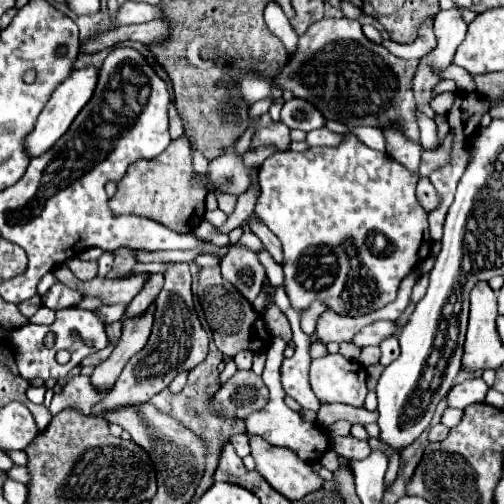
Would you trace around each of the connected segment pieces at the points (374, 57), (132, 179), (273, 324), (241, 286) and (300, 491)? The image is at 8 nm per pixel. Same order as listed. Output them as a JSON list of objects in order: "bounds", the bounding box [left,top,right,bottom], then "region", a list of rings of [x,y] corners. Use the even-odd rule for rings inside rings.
[{"bounds":[274,19,418,139],"region":[[[322,19],[312,23],[300,37],[296,57],[288,61],[274,83],[284,91],[292,91],[294,97],[316,105],[326,119],[380,129],[398,123],[410,139],[418,139],[414,119],[416,103],[412,95],[412,75],[418,63],[418,59],[394,57],[386,47],[368,41],[360,23],[354,19]]]},{"bounds":[110,137,208,233],"region":[[[186,137],[174,139],[162,155],[154,159],[138,159],[132,163],[118,183],[116,195],[110,199],[110,209],[118,215],[144,215],[176,233],[192,233],[204,217],[204,199],[208,189],[194,181],[192,151]]]},{"bounds":[264,287,292,343],"region":[[[272,287],[272,289],[270,289],[272,305],[270,305],[270,307],[266,309],[266,313],[264,313],[264,321],[266,321],[266,327],[270,329],[272,335],[282,337],[286,343],[290,343],[290,341],[292,341],[292,329],[290,329],[290,323],[288,323],[286,315],[276,307],[276,303],[274,303],[274,293],[276,293],[276,289]]]},{"bounds":[222,243,266,301],"region":[[[240,243],[232,245],[222,257],[222,277],[228,279],[248,301],[254,301],[266,279],[266,269],[262,267],[258,255]]]},{"bounds":[250,437,324,501],"region":[[[250,437],[250,447],[252,447],[252,457],[256,461],[256,471],[280,493],[284,495],[288,501],[298,501],[304,495],[318,491],[324,485],[324,479],[302,459],[296,457],[296,453],[286,451],[282,447],[272,447],[268,441],[264,441],[262,437]]]}]

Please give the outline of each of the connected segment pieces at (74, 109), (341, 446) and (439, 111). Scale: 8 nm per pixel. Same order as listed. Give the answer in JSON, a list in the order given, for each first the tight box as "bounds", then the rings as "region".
[{"bounds":[26,67,98,157],"region":[[[82,67],[82,69],[76,69],[72,75],[68,75],[68,79],[64,79],[64,83],[60,83],[60,87],[56,87],[56,91],[48,99],[46,107],[42,109],[34,131],[26,139],[26,147],[28,147],[30,157],[36,157],[36,155],[42,155],[44,151],[48,151],[68,131],[68,127],[74,121],[74,117],[92,99],[92,91],[96,87],[96,79],[98,79],[98,69],[96,67]]]},{"bounds":[332,435,368,459],"region":[[[352,435],[334,437],[332,439],[332,449],[344,459],[364,459],[368,455],[368,441],[354,439]]]},{"bounds":[430,93,454,115],"region":[[[442,93],[442,95],[434,97],[430,107],[434,109],[436,115],[446,115],[446,111],[452,107],[452,103],[454,103],[454,93]]]}]

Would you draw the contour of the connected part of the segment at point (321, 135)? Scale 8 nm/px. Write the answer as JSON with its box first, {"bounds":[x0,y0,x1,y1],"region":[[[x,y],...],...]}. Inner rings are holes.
{"bounds":[306,127,344,147],"region":[[[326,127],[316,129],[316,131],[310,131],[310,133],[306,135],[306,143],[308,143],[310,147],[316,147],[316,145],[338,147],[342,141],[344,141],[344,135],[336,135],[336,133],[332,133],[332,131],[328,131]]]}

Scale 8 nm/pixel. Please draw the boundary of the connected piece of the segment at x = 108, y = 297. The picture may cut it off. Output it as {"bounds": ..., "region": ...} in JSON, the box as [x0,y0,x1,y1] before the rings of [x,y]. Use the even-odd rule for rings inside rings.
{"bounds":[58,269,148,305],"region":[[[64,269],[58,273],[60,281],[72,285],[74,289],[78,289],[82,295],[94,295],[100,297],[106,305],[114,305],[114,303],[130,303],[140,289],[144,287],[144,283],[148,281],[148,273],[140,273],[128,279],[102,279],[102,277],[94,277],[92,281],[78,281],[70,269]]]}

